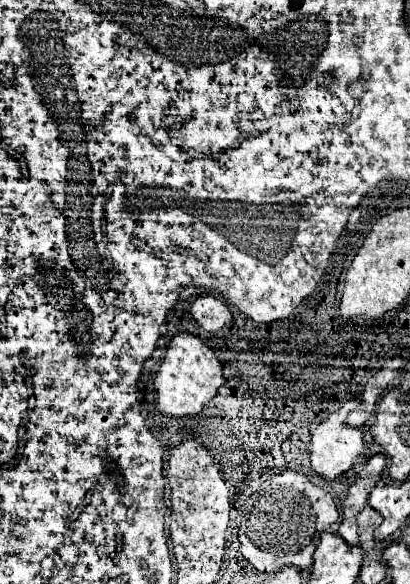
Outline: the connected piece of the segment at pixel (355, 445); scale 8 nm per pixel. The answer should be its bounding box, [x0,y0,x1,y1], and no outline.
[311,415,363,480]

